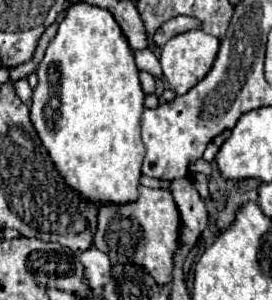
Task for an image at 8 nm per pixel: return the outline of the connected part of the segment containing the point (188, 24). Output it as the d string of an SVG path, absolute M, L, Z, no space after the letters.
M177 16L177 18L171 18L169 22L165 22L153 36L155 44L157 46L163 46L169 38L177 36L177 34L183 34L183 32L189 32L189 30L195 30L195 28L201 28L201 22L193 16Z

